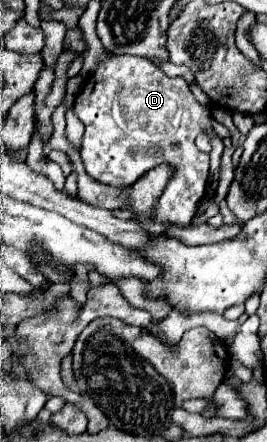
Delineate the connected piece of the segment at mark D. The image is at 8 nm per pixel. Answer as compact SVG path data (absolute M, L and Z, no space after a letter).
M113 56L99 64L99 68L89 76L85 86L75 98L73 112L77 118L85 124L83 134L83 148L81 148L81 160L85 166L85 172L103 184L113 186L131 186L135 180L139 180L147 170L167 162L175 168L175 176L171 178L169 186L159 198L157 204L157 220L151 224L143 224L143 228L151 234L161 234L165 222L175 222L187 226L191 218L195 216L197 204L205 194L205 184L209 178L209 154L199 152L195 146L195 138L213 128L213 114L209 106L203 106L195 100L191 94L187 82L183 78L169 78L163 74L157 66L153 66L149 60L139 56Z

